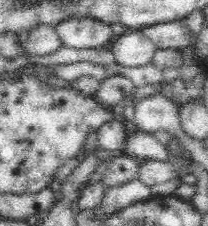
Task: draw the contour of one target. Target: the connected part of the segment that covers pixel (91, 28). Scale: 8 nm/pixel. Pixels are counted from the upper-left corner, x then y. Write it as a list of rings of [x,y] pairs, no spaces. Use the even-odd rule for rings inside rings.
[[[93,17],[67,19],[55,26],[61,45],[75,49],[100,48],[115,36],[109,22],[98,21]]]

